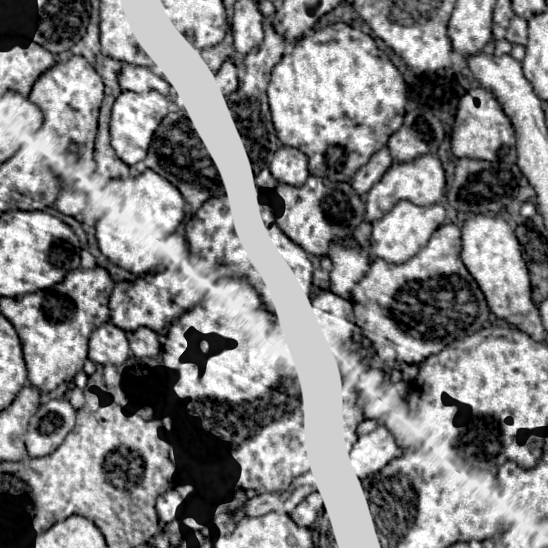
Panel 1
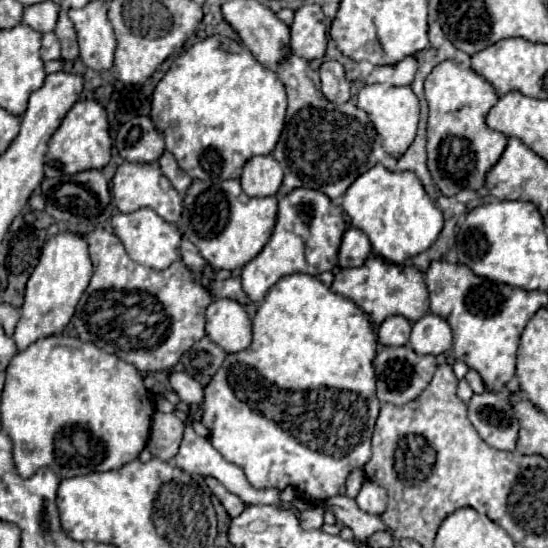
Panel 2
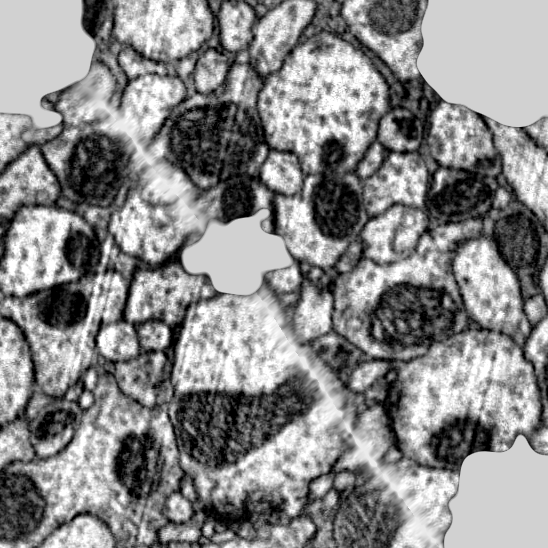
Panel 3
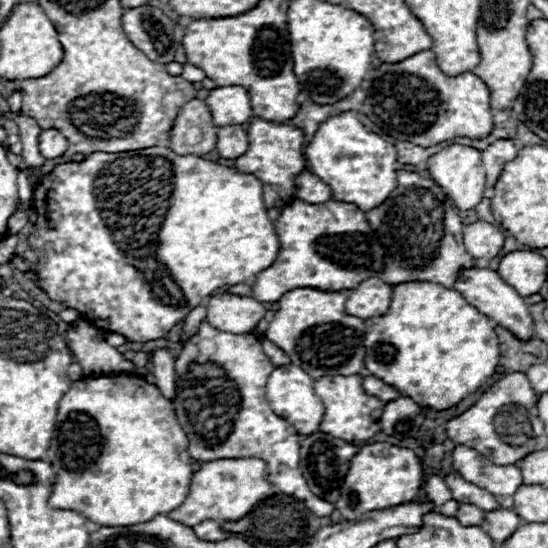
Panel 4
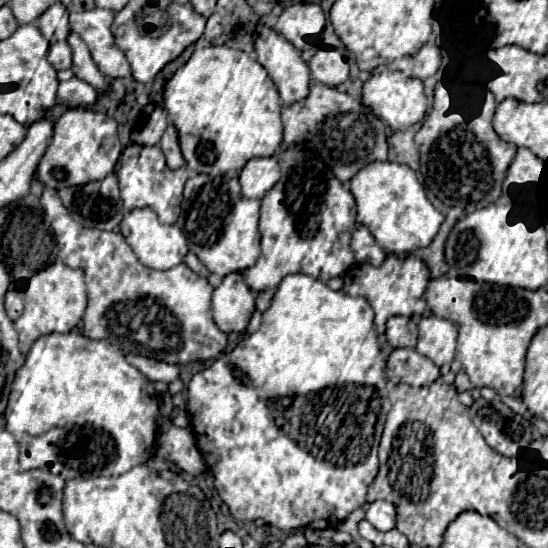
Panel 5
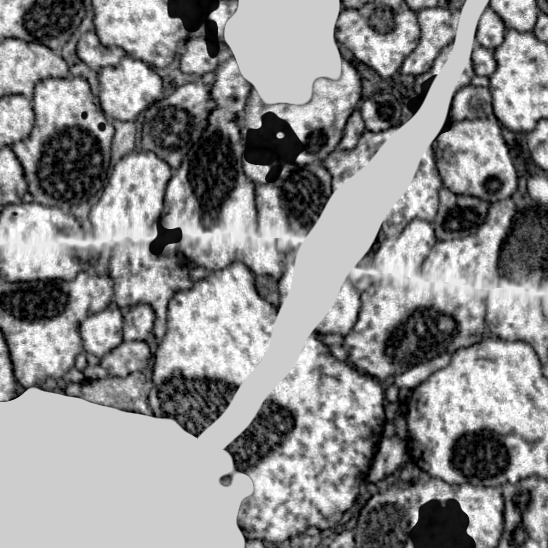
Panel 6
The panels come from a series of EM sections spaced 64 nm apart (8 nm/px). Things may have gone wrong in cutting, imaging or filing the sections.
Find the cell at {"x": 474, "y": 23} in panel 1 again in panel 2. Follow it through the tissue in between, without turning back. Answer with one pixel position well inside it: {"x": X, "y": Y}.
{"x": 96, "y": 42}

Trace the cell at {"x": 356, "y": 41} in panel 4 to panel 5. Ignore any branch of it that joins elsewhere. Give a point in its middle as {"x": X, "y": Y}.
{"x": 507, "y": 245}

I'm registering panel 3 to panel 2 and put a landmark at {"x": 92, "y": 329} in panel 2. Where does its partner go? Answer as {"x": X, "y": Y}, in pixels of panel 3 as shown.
{"x": 451, "y": 324}

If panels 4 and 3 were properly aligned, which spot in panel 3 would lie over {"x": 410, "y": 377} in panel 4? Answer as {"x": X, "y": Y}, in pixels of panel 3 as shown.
{"x": 357, "y": 122}

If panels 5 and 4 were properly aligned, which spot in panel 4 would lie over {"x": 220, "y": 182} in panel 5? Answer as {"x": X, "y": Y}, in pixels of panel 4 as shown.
{"x": 359, "y": 337}

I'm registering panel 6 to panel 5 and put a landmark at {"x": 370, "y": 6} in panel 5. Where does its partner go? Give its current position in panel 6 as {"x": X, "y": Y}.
{"x": 158, "y": 0}

